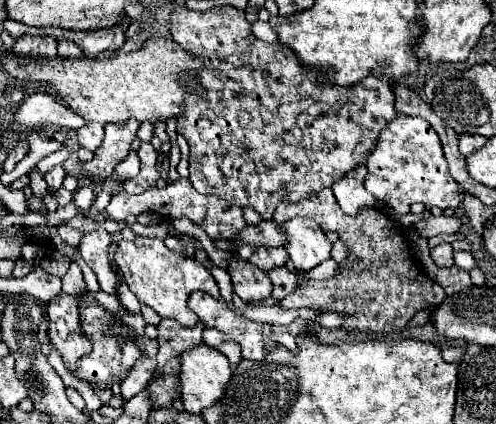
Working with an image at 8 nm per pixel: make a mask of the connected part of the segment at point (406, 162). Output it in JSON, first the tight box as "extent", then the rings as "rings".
{"extent":[364,114,462,214],"rings":[[[398,114],[378,136],[378,144],[368,154],[366,160],[368,174],[364,186],[378,200],[386,200],[386,204],[396,214],[408,214],[414,202],[422,202],[424,206],[458,208],[462,202],[462,194],[454,178],[446,168],[446,158],[442,152],[440,138],[436,130],[420,116],[402,116]]]}

